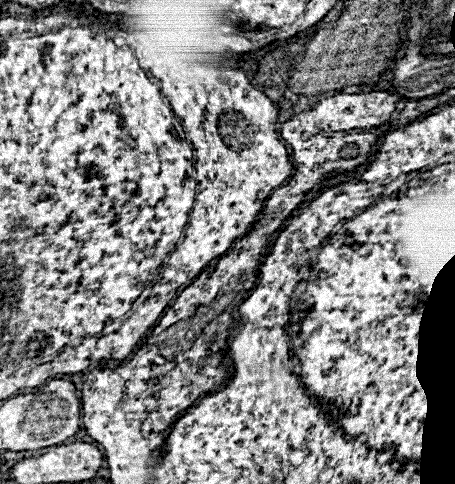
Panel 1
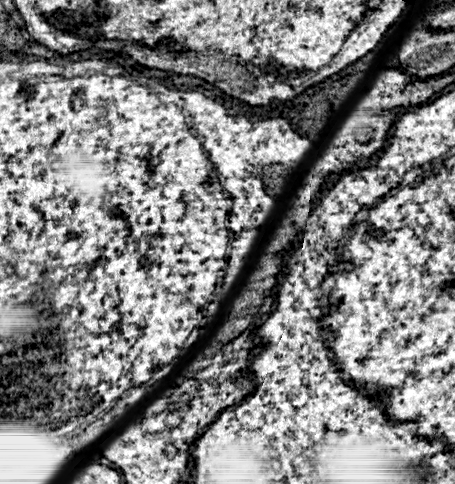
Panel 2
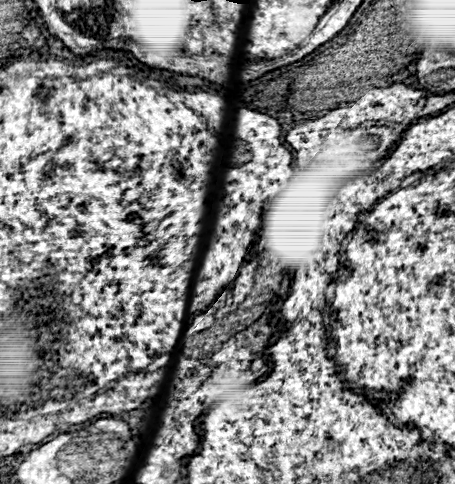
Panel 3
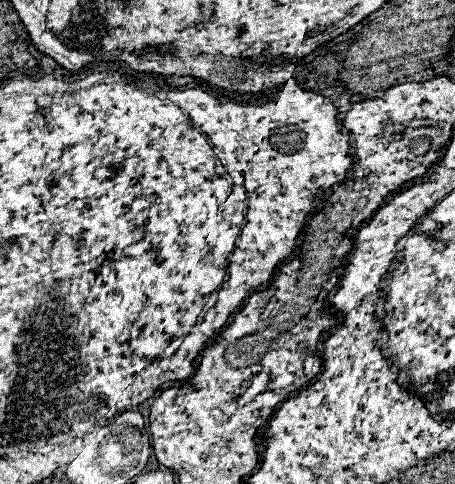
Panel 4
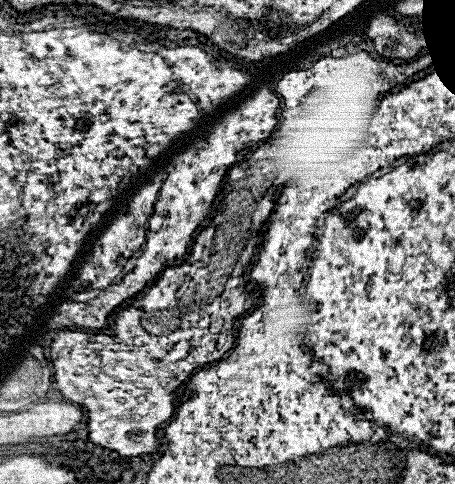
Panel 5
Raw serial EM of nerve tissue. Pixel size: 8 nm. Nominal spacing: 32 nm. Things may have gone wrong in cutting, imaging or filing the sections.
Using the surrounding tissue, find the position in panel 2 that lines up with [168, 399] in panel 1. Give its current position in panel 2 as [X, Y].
[189, 416]

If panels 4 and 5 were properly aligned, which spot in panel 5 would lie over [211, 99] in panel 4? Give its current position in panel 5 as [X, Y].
[209, 61]

